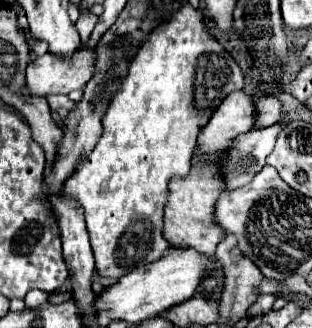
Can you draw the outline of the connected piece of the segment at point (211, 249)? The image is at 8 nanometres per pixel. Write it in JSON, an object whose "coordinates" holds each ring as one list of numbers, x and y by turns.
{"coordinates":[[234,91,230,93,218,109,212,113,210,123,200,131,198,145,192,157,192,169,186,177,172,177,170,179,170,193,164,209,164,229,162,235,170,243,170,247,180,249,196,249,200,255,214,257,218,243,226,237,226,231,214,221,214,209,220,195,226,191,226,183,222,179,222,157,232,147,230,143,254,129,256,121,256,107,248,93]]}

